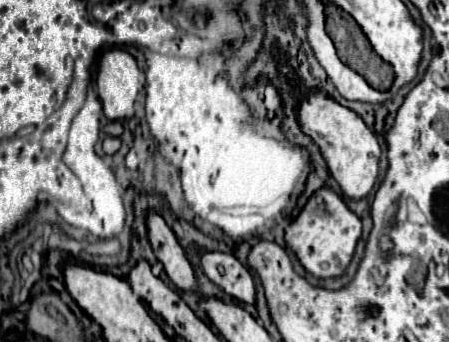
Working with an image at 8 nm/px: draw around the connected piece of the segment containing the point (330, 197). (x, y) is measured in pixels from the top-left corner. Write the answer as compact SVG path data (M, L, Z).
M319 189L299 217L285 229L285 241L291 251L297 255L299 263L317 279L343 277L355 253L355 245L361 237L359 217L345 205L345 201L331 189Z

